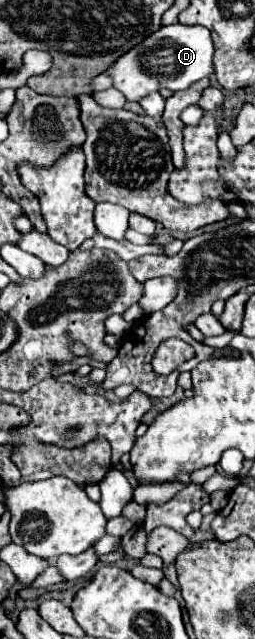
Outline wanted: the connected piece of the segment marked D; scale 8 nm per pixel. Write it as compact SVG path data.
M184 24L162 26L152 36L136 44L136 48L120 56L106 70L106 74L112 78L114 88L120 90L130 102L138 102L146 98L150 92L158 92L160 88L168 88L172 92L188 90L198 80L214 74L212 36L204 26L184 26Z

